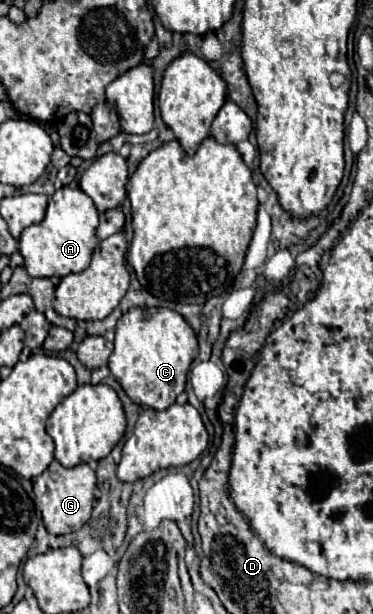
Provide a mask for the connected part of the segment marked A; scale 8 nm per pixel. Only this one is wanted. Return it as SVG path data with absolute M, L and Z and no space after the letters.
M61 187L49 199L45 219L37 225L27 227L19 239L19 251L25 257L25 269L31 277L65 277L71 273L81 273L89 267L93 249L99 239L95 229L99 225L99 213L93 199L81 189Z

